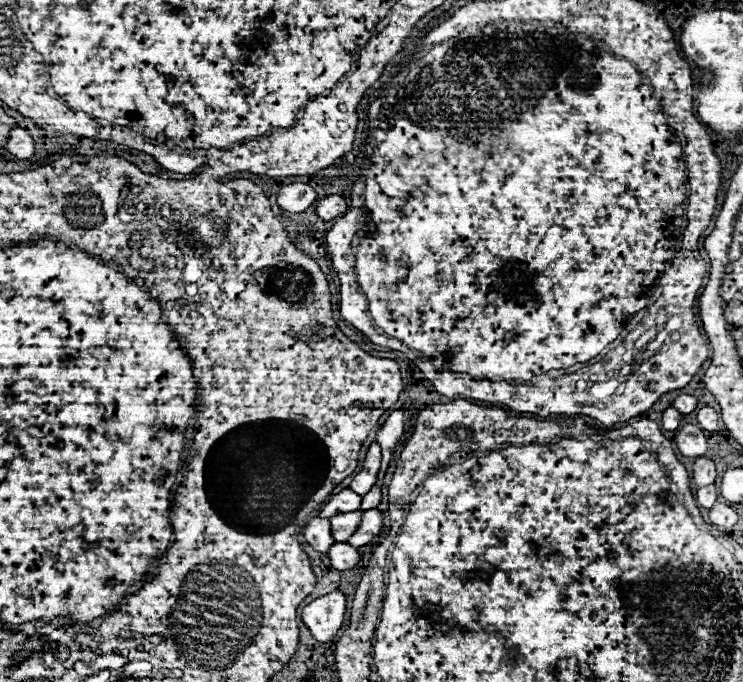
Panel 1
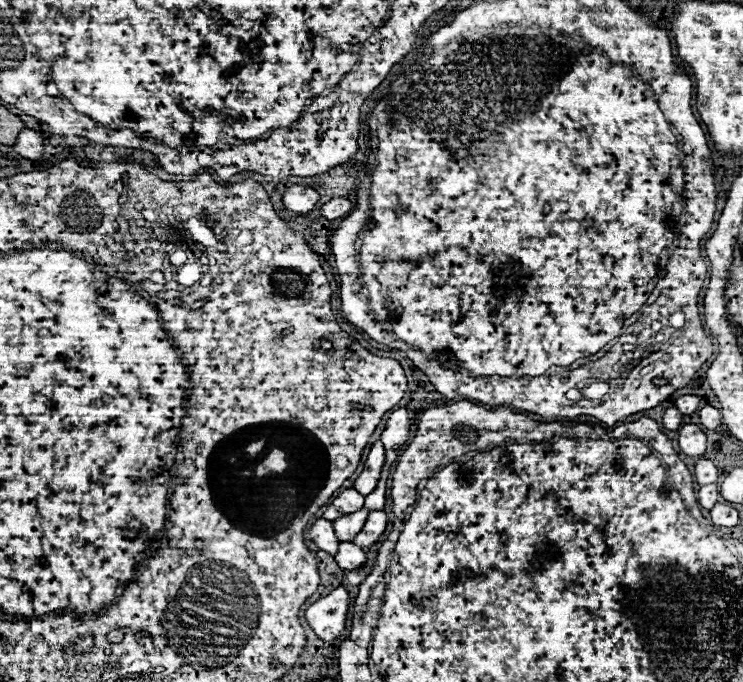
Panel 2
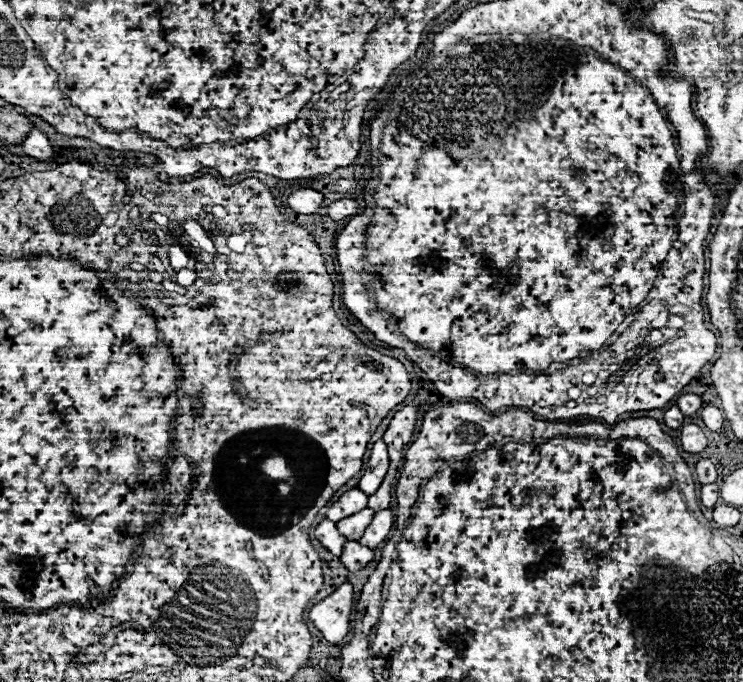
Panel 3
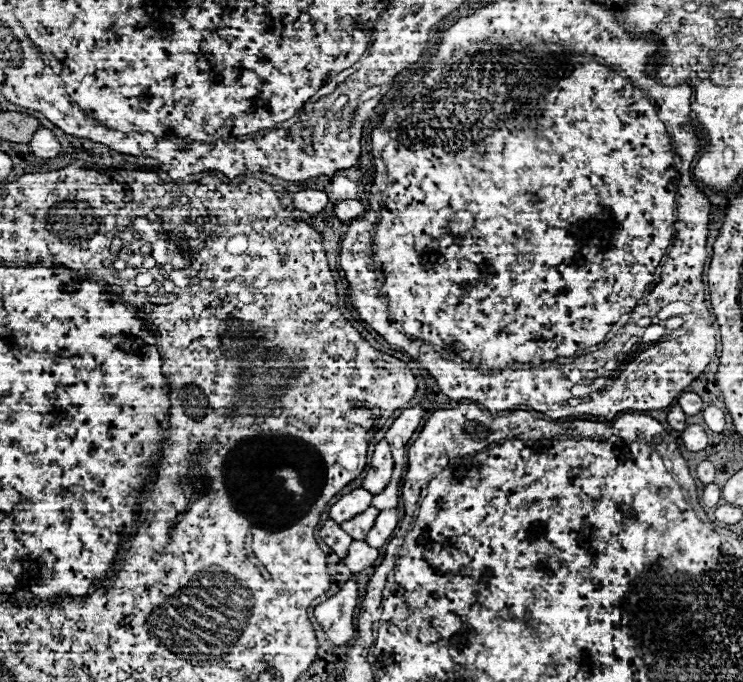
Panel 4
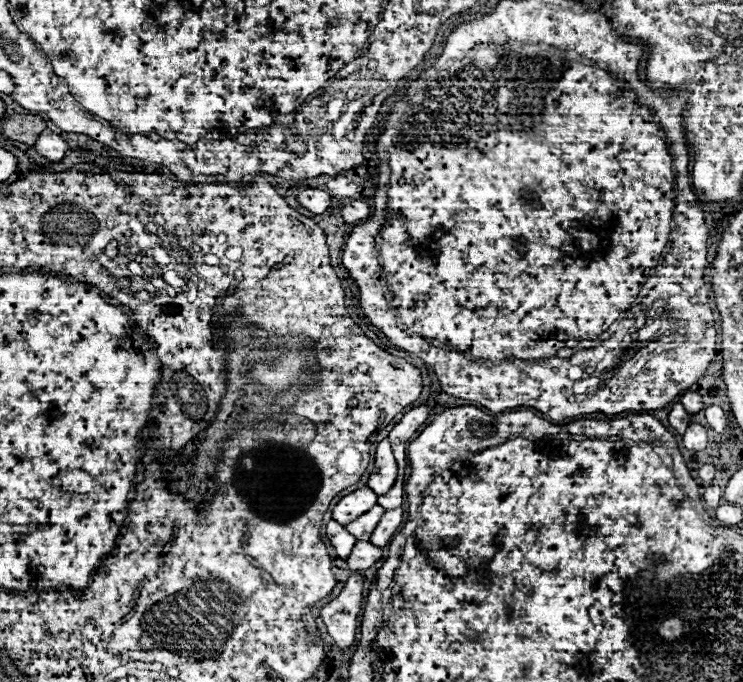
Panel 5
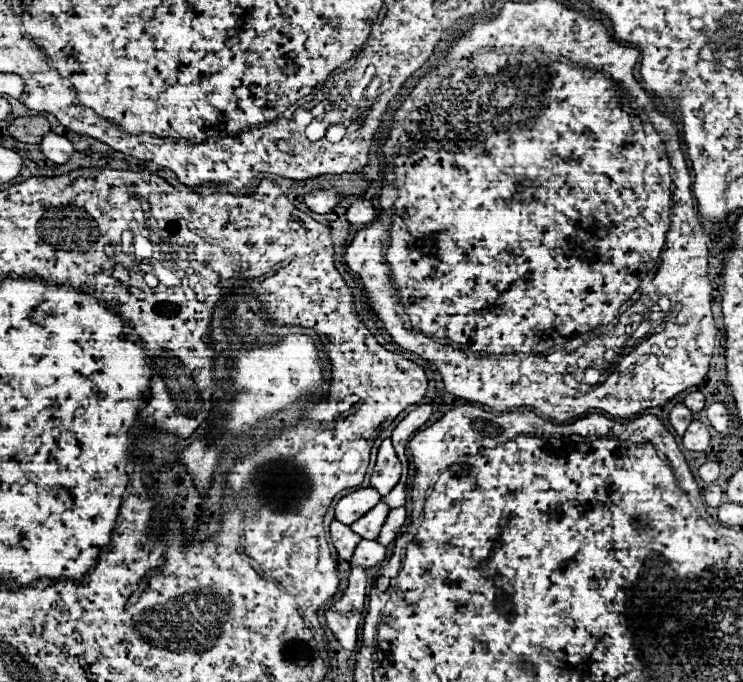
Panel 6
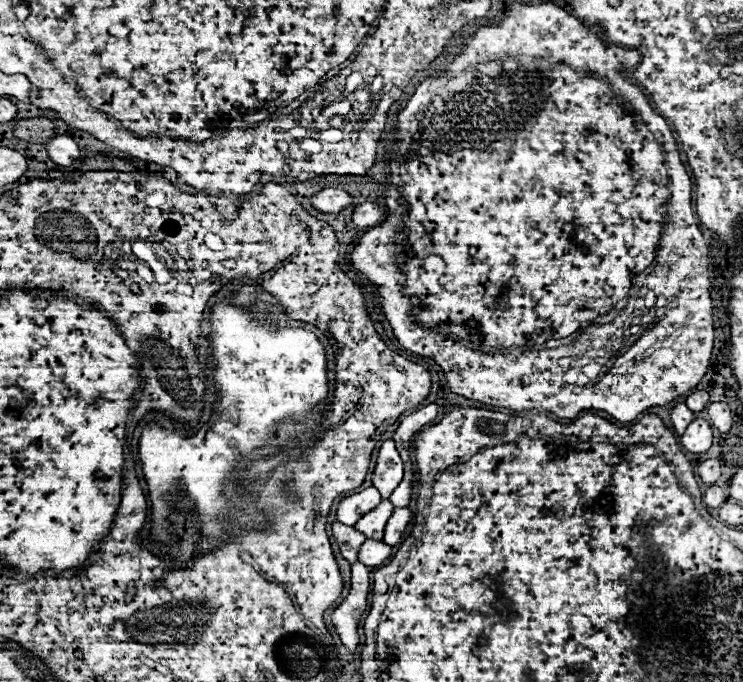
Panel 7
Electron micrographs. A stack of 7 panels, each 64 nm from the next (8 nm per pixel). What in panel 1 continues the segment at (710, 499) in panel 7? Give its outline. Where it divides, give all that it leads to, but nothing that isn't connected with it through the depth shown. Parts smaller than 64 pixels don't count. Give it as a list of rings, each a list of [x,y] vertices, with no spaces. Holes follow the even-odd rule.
[[[712,484],[712,486],[706,486],[706,488],[700,488],[698,494],[696,494],[698,504],[700,504],[702,508],[706,508],[706,510],[710,510],[710,508],[714,506],[716,498],[718,498],[718,490],[716,490],[714,484]]]

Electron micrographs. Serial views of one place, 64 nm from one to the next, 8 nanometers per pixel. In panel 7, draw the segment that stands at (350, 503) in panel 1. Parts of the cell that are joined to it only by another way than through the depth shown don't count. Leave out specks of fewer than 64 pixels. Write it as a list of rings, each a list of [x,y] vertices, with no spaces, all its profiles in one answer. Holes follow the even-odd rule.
[[[366,488],[362,492],[356,492],[348,498],[344,498],[338,506],[338,522],[346,526],[354,526],[364,514],[374,510],[382,502],[382,496],[376,492],[376,488]]]

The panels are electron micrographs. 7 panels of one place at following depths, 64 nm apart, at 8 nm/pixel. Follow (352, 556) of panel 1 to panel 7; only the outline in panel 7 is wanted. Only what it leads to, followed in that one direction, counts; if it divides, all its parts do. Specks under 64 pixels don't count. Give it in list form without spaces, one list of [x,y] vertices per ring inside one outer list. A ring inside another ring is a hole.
[[[366,540],[360,548],[358,560],[366,566],[380,566],[384,564],[384,560],[388,560],[392,556],[392,546],[382,544],[382,540]]]

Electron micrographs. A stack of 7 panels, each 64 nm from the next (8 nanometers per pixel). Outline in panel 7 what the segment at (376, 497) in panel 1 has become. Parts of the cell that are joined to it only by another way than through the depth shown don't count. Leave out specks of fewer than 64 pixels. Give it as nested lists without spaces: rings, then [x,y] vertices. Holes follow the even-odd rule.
[[[404,460],[406,462],[406,472],[404,472],[404,480],[400,482],[400,486],[392,492],[390,496],[390,502],[396,506],[396,508],[406,508],[410,504],[410,498],[412,498],[412,460]]]

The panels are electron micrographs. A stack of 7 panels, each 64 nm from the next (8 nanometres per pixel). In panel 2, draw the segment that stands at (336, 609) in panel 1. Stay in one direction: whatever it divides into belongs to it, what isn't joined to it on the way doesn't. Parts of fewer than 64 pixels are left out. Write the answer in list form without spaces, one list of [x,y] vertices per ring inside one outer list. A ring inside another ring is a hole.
[[[338,586],[328,596],[320,598],[306,608],[306,620],[318,638],[332,642],[342,636],[346,628],[346,614],[350,606],[350,596],[346,586]]]

